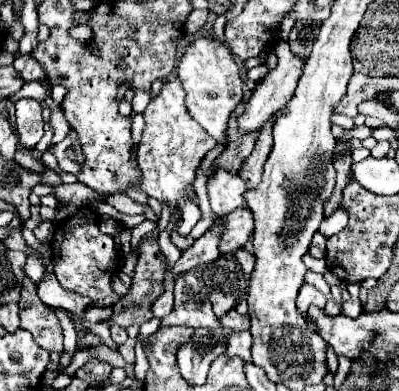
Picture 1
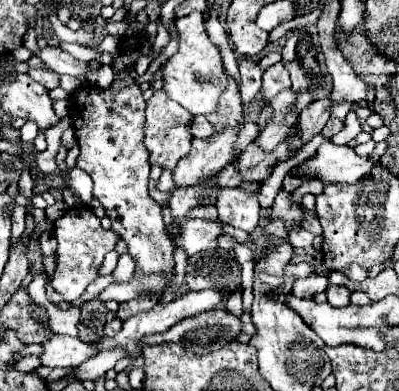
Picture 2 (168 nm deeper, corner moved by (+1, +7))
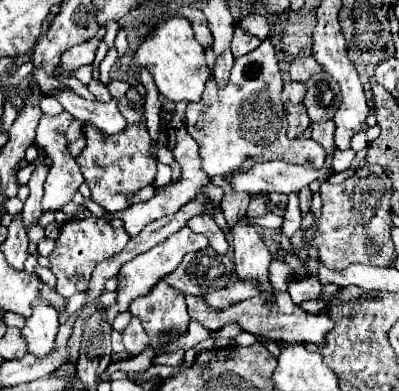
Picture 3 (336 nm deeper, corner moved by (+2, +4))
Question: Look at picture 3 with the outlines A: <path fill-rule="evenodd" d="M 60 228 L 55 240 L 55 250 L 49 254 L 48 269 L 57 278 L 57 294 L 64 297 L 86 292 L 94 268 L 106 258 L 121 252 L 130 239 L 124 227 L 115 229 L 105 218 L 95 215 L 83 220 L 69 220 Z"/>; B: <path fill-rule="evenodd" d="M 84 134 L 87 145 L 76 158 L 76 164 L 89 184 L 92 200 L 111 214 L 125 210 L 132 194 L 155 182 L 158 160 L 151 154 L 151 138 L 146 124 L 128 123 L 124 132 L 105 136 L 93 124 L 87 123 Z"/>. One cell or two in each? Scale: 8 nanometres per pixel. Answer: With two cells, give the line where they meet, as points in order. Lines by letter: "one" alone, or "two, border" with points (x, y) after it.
A: one
B: one

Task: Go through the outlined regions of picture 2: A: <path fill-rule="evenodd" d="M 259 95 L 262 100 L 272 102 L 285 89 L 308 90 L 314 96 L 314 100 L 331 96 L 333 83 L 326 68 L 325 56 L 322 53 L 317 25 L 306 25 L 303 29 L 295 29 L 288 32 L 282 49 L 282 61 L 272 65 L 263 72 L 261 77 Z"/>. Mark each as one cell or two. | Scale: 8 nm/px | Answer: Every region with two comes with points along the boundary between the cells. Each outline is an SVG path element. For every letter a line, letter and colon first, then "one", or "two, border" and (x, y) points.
A: two, border (282, 61), (289, 75), (291, 88)

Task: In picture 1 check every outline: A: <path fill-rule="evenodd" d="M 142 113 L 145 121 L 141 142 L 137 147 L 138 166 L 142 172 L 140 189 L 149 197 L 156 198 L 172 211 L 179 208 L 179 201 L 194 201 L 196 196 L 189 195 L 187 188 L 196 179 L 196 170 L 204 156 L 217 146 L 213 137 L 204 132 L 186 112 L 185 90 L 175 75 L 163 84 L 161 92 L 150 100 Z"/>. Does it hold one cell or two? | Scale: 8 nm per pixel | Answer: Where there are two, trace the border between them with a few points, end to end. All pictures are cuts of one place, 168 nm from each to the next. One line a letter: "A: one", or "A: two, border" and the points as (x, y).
A: one

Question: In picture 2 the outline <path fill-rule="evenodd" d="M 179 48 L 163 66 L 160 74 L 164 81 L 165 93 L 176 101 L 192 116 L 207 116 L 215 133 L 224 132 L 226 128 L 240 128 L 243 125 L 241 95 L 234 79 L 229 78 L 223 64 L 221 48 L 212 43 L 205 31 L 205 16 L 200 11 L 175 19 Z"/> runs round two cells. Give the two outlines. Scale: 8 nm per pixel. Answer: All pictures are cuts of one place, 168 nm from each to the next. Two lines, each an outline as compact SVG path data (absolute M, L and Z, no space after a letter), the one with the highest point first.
M192 11L190 15L175 19L179 48L163 66L160 74L164 81L165 93L176 101L192 116L214 113L220 101L221 93L228 87L229 76L223 64L221 48L212 43L205 31L205 16L200 11Z
M229 78L228 87L221 93L216 111L207 115L215 133L224 132L226 128L240 128L243 125L242 104L239 89L234 79Z

